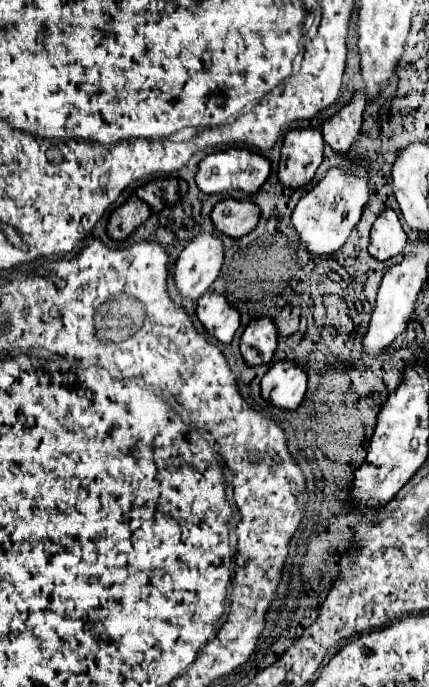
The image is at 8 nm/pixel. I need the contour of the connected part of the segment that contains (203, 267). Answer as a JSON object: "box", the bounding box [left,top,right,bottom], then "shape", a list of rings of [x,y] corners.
{"box":[174,234,224,300],"shape":[[[198,234],[174,264],[174,282],[182,298],[198,300],[216,280],[224,260],[224,246],[210,234]]]}

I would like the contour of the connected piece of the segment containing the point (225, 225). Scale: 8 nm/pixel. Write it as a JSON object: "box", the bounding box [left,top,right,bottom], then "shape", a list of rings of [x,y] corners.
{"box":[210,198,260,238],"shape":[[[228,198],[214,206],[210,218],[218,232],[230,238],[240,238],[254,230],[260,218],[260,208],[252,202],[238,202]]]}

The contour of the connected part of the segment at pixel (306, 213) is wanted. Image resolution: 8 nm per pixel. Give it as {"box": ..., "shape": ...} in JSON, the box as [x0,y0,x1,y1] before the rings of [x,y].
{"box":[292,164,368,258],"shape":[[[356,164],[348,172],[328,170],[328,174],[300,198],[292,214],[292,226],[298,232],[306,252],[312,258],[330,256],[338,252],[344,246],[346,238],[350,236],[352,228],[358,224],[366,200],[368,200],[366,164]]]}

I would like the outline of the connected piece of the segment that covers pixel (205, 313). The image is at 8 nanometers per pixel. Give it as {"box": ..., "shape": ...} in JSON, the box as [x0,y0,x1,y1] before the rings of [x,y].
{"box":[196,292,240,344],"shape":[[[206,292],[198,300],[196,316],[202,322],[208,336],[214,336],[222,344],[230,344],[234,338],[234,332],[240,324],[240,314],[236,308],[228,304],[228,300],[220,294]]]}

